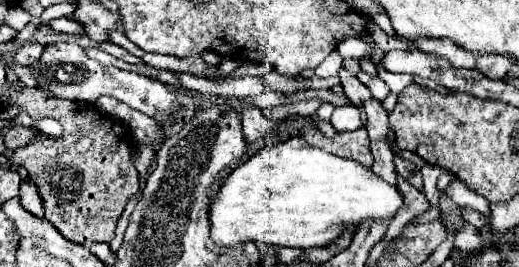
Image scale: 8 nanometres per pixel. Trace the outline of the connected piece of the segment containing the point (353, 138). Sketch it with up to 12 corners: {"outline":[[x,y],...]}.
{"outline":[[305,126],[309,146],[373,166],[365,128],[327,138]]}

